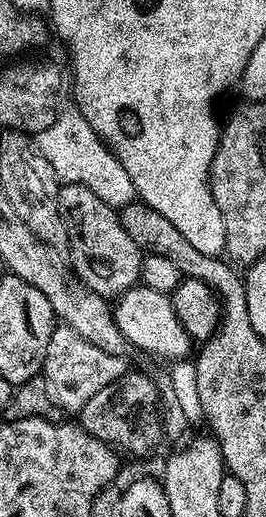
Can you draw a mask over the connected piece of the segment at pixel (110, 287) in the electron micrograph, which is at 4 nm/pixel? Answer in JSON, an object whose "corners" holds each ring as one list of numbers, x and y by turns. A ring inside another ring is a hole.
{"corners":[[66,183,58,186,57,200,59,201,59,217,63,217,63,229,67,229,67,252,69,251,69,259,73,262,73,265,71,264,71,271,73,274,84,282,90,290,106,297,119,296,125,291,130,291,132,287,138,286,141,277,141,261,143,258,143,252,140,247,135,245,135,241,131,241,131,233,127,233,127,229,123,229,120,214,118,214,114,208,107,206,107,204,101,201,99,197,91,191,91,189,85,188,81,183]]}

